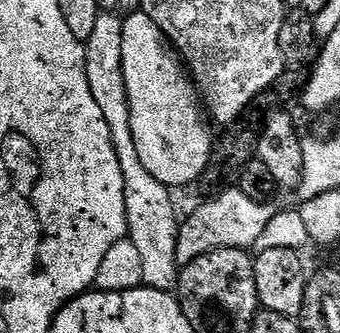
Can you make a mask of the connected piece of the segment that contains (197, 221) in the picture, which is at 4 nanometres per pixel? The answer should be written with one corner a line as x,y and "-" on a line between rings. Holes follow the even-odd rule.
227,189
215,194
211,203
202,203
190,216
181,220
178,229
178,261
185,265
196,257
221,247
250,249
265,226
272,221
275,208
265,203
252,201
240,193
-
234,194
234,195
233,195

